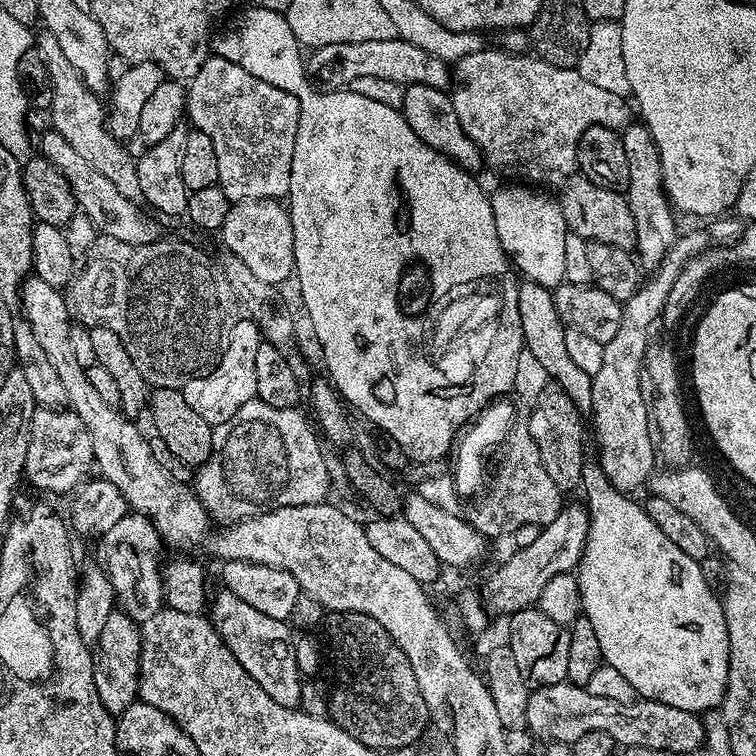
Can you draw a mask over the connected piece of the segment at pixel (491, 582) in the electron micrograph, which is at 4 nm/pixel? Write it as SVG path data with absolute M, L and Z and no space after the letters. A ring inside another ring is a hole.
M583 503L572 504L561 507L558 518L554 518L554 522L543 525L535 542L530 542L530 546L525 548L516 548L513 556L489 578L484 584L484 592L482 591L482 600L486 605L489 613L504 612L503 614L511 614L522 610L523 608L531 608L539 601L542 589L546 586L546 582L550 582L550 578L554 578L554 574L562 574L563 572L573 571L579 565L584 547L586 546L586 534L588 533L588 509Z

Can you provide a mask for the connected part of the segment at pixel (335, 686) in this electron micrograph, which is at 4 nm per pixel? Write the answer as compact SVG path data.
M328 612L322 621L324 628L323 647L328 647L326 656L332 659L332 693L328 692L327 715L346 734L358 738L362 746L370 746L387 750L387 748L408 748L420 740L420 735L428 728L430 709L418 690L418 678L414 678L414 670L410 670L410 662L402 650L364 612Z

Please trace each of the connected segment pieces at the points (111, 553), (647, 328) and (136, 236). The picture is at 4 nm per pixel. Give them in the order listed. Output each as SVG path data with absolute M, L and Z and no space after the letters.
M139 514L123 516L99 537L97 543L101 560L99 563L111 582L119 609L137 622L142 622L160 611L164 604L162 559L160 560L162 537L152 521Z
M696 230L692 236L681 235L662 258L662 262L651 273L652 276L641 283L640 289L631 296L629 300L623 301L622 322L614 338L603 344L602 350L602 374L592 378L592 410L590 413L590 428L596 431L596 444L600 447L598 459L604 474L612 481L612 485L619 492L625 494L635 493L635 488L640 488L649 483L654 475L654 469L658 464L658 448L654 443L654 428L650 423L650 404L642 398L641 375L644 371L644 352L648 349L652 336L652 323L656 324L663 312L663 304L666 302L667 294L671 286L677 281L678 274L686 266L692 256L697 256L711 245L709 236L702 230Z
M48 130L41 138L40 144L38 140L38 152L66 178L76 199L77 209L88 215L89 222L97 228L95 231L99 235L118 238L118 242L127 244L153 244L158 239L155 226L136 209L139 207L122 194L118 194L111 182L103 174L98 174L98 170L94 170L94 166L90 166L86 158L82 158L82 154L78 154L78 150L74 150L74 146L70 146L70 142L62 138L62 134Z

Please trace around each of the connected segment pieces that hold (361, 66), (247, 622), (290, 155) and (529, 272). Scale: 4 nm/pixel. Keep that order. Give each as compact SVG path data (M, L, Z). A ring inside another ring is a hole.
M399 38L390 41L343 42L322 46L307 57L306 64L311 75L317 81L320 79L328 90L343 89L350 82L354 82L354 78L386 78L390 82L398 82L405 86L421 84L442 89L447 89L454 80L454 72L448 62Z
M220 590L213 600L211 597L210 608L211 604L212 626L230 654L238 658L238 666L242 666L242 670L246 670L246 674L250 674L250 678L254 678L254 682L258 682L258 686L278 702L278 706L299 709L302 677L296 661L293 629L283 620L269 618L267 614L254 610L254 606L242 602L238 594L227 590Z
M212 54L209 55L206 62L202 62L202 70L198 70L198 74L187 81L186 116L195 131L207 134L210 137L210 142L214 142L214 154L218 158L219 185L228 200L233 202L242 200L280 200L287 197L290 190L290 162L294 162L294 142L298 138L298 126L300 125L300 103L298 98L294 98L294 94L286 94L286 90L278 90L278 86L270 86L270 82L262 82L262 78L254 78L254 74L242 70L242 66L234 66L234 62Z
M524 182L509 183L509 188L500 188L491 193L492 213L494 214L494 227L498 230L498 242L502 242L502 250L507 254L508 259L515 271L523 279L533 280L547 288L556 288L559 284L565 283L566 274L565 251L566 234L569 232L564 215L559 203L548 196L543 196L543 191L529 186Z

